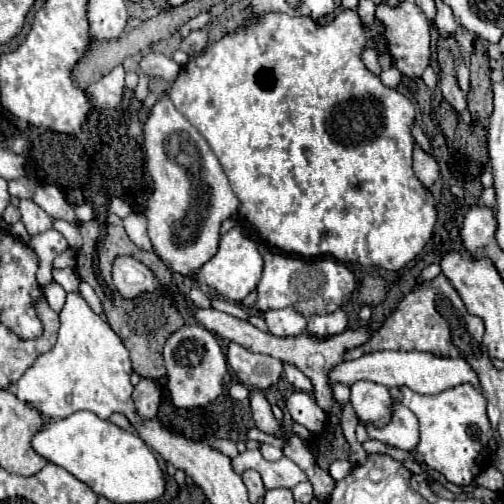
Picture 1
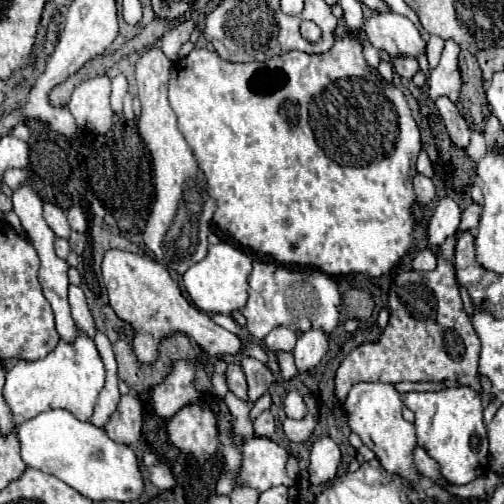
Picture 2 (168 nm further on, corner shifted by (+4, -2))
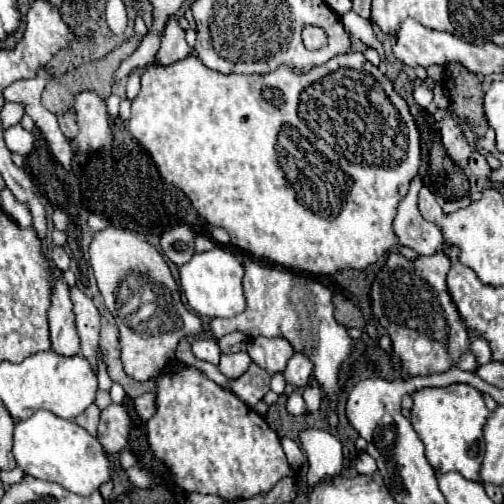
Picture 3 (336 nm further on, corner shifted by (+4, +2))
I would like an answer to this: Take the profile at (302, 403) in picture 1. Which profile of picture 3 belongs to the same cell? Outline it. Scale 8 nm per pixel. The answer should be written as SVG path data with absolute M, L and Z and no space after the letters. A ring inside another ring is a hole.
M294 390L294 392L288 396L286 410L288 410L290 414L294 414L294 416L300 416L300 414L304 414L304 410L306 410L306 404L304 404L304 398L302 398L302 394L300 394L298 390Z

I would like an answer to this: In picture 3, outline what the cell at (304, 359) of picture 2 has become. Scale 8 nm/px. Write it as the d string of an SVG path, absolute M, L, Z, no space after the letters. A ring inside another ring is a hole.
M296 352L288 360L284 376L286 376L286 382L290 382L294 386L306 386L310 376L312 376L312 362L310 362L310 358L304 352Z

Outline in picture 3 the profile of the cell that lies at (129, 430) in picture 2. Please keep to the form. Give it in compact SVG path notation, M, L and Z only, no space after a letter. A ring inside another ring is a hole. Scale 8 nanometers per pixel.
M110 404L100 414L100 424L98 424L98 440L100 440L100 444L110 454L120 452L128 442L130 426L132 426L132 420L128 416L126 406L124 404Z

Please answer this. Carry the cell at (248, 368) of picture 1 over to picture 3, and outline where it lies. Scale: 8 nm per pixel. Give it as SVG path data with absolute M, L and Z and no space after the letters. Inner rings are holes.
M250 364L250 368L238 378L230 382L230 390L248 406L254 406L262 400L262 396L270 390L270 374L258 364Z

